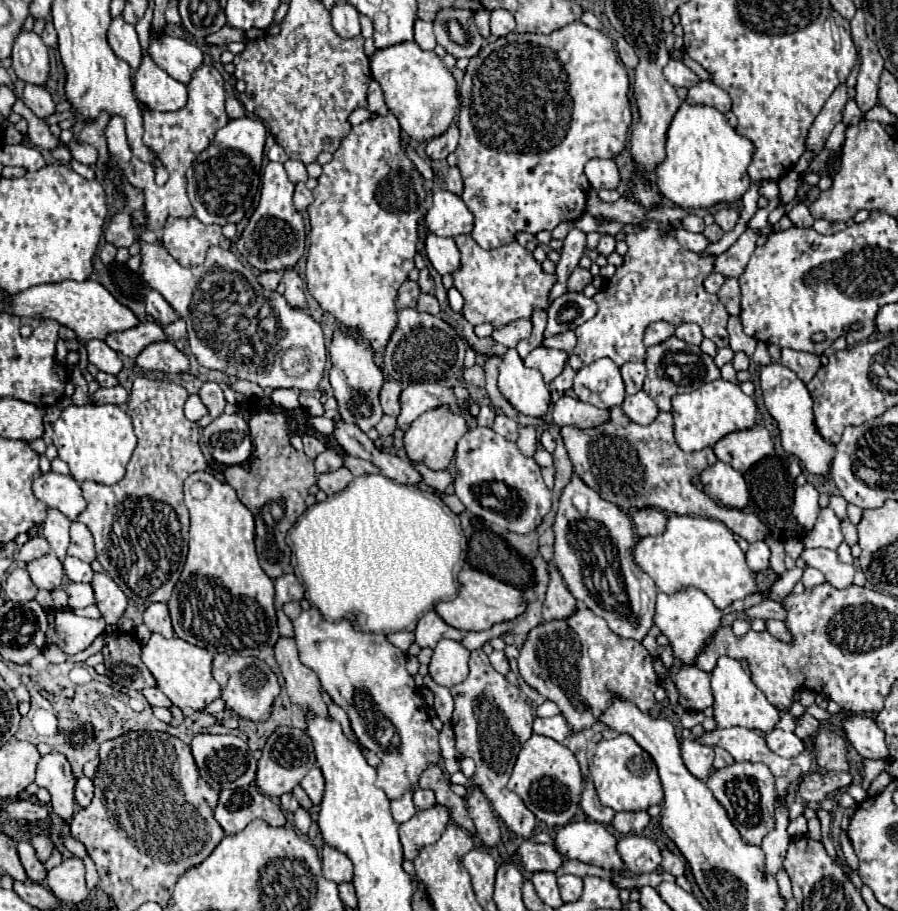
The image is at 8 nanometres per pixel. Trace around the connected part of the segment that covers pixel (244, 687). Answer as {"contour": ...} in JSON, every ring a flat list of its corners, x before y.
{"contour":[[218,654,212,664,212,674,216,682,222,686,222,700,226,702,226,710,252,722,264,722,266,718,270,718,270,706,274,706,274,698,278,698,280,694,280,684,278,676,270,670,270,666,264,660,252,656,242,658,238,654]]}

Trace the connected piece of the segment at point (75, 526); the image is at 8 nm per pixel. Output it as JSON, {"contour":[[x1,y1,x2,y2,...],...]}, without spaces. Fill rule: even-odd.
{"contour":[[72,522,70,538,72,538,72,542,70,542,70,548,68,548,68,556,80,558,84,562,94,562,96,560,92,534,82,522]]}

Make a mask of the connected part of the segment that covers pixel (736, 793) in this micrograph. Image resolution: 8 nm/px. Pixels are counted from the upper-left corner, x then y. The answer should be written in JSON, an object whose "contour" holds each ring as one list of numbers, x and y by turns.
{"contour":[[736,762,722,772,710,774,710,780,706,784,714,798,726,808,732,824,738,828,738,832,750,842,760,846,768,830,774,826,774,776,768,770,766,764,754,764,754,762]]}

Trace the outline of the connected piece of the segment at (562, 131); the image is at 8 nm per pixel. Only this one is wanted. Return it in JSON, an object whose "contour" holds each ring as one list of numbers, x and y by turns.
{"contour":[[572,22,548,36,544,34,520,34,520,32,512,32,508,36,496,38,494,42,486,42,484,48,478,52,478,56,474,56,466,68,462,86,460,86,460,144,456,148,456,156,458,156,458,170,462,174,464,180,464,192,462,192,462,200,468,206,468,210,474,214,474,230,472,230,472,238,482,246,482,248,500,248,504,244,510,244,516,240,518,232,528,232,528,234,536,234,540,230,554,230,560,222,574,222,578,220,584,210,586,210,586,198,588,198,588,190,590,184,586,182,584,176,584,164,592,158,616,158,618,154,622,154,626,150,626,132,632,124,632,110,630,110,630,98,628,98,628,90,630,90,630,80,628,80,628,72,622,66,622,62,618,62,614,46,610,42,610,38,606,34,602,34,600,30,592,30,582,22]]}

